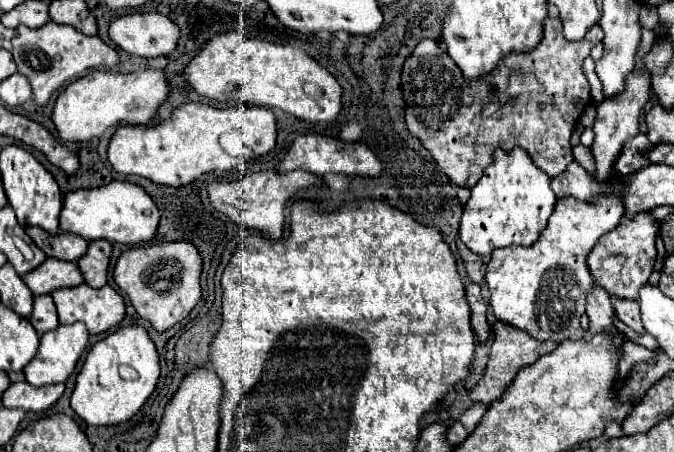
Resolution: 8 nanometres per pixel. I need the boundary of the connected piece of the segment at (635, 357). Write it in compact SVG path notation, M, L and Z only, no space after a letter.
M623 336L623 340L625 340L625 342L621 342L619 376L617 376L617 380L615 380L617 386L627 378L627 372L633 368L635 362L641 362L641 360L645 360L645 362L653 362L653 354L651 354L651 350L647 350L647 348L635 344L635 342L631 342L627 336Z

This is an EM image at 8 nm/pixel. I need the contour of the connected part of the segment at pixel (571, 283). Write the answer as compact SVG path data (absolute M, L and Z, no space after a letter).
M615 190L597 194L591 202L565 196L557 200L547 228L533 246L493 250L487 262L485 282L491 292L489 304L495 318L525 330L537 340L563 342L583 338L579 318L585 312L585 300L595 282L587 266L587 254L605 232L619 224L623 214L623 196Z

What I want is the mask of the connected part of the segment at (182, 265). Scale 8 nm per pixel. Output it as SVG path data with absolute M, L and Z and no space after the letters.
M181 240L181 242L161 242L161 244L151 244L151 246L125 250L121 254L121 258L117 260L115 270L113 270L113 278L115 278L117 286L131 298L137 314L143 320L149 320L149 324L157 332L165 332L167 328L181 322L191 312L191 308L199 302L199 298L201 298L199 276L201 276L199 252L191 242L185 242L185 240Z

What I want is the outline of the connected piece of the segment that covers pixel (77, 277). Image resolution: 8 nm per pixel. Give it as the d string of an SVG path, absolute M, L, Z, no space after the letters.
M47 258L45 264L41 264L41 268L35 268L33 272L25 274L23 282L35 296L39 296L39 294L51 294L53 290L59 288L75 288L85 280L75 262Z

